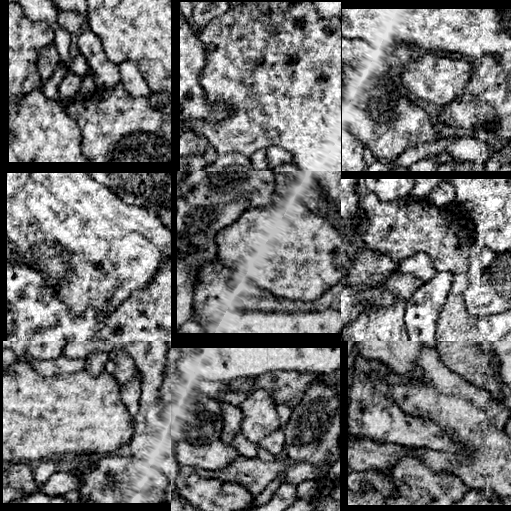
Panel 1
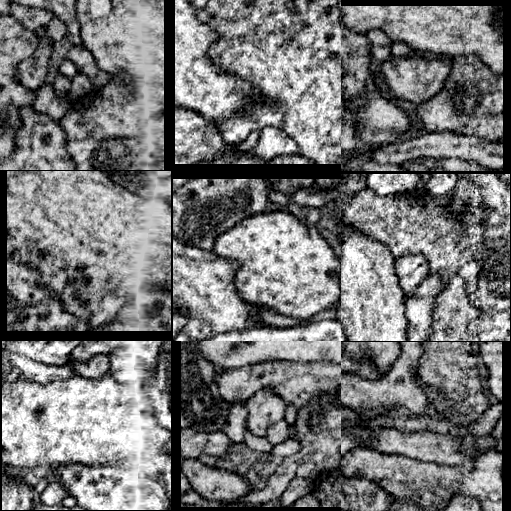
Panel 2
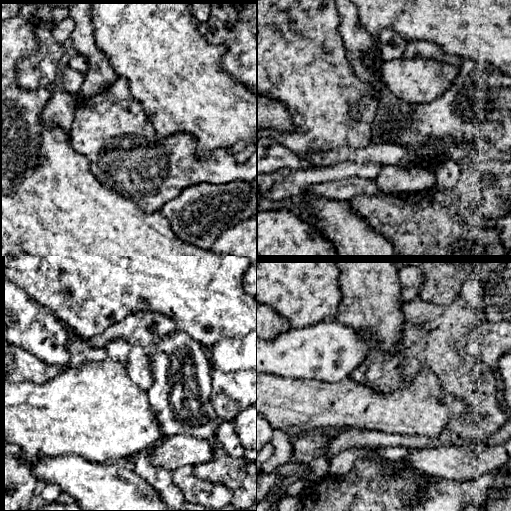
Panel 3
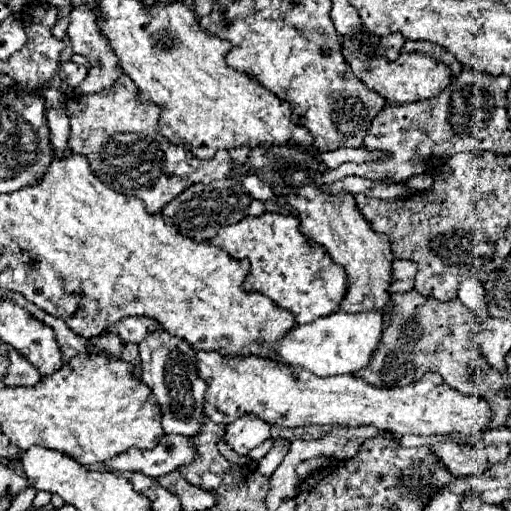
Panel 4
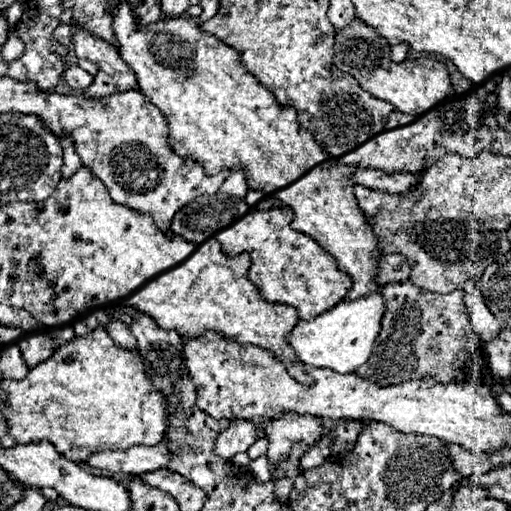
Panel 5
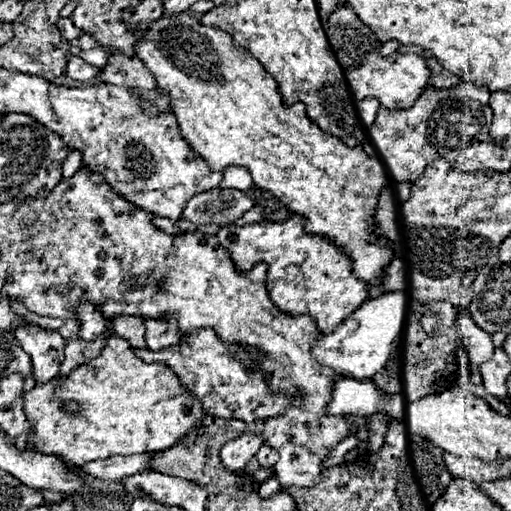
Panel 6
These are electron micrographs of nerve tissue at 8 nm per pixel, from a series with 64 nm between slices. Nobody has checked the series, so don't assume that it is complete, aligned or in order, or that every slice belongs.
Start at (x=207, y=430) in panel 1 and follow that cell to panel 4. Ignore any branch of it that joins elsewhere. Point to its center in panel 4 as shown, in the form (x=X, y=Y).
(x=169, y=365)

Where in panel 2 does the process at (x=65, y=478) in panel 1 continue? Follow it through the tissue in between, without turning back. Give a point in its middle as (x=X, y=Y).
(x=57, y=491)

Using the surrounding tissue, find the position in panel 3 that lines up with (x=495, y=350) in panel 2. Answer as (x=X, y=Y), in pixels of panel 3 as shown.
(x=506, y=361)

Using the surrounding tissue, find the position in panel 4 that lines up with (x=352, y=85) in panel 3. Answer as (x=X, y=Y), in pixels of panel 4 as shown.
(x=350, y=86)

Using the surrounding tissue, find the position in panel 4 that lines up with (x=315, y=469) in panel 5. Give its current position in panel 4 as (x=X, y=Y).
(x=318, y=474)

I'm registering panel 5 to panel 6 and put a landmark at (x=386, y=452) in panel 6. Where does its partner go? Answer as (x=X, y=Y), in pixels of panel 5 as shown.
(x=371, y=450)

